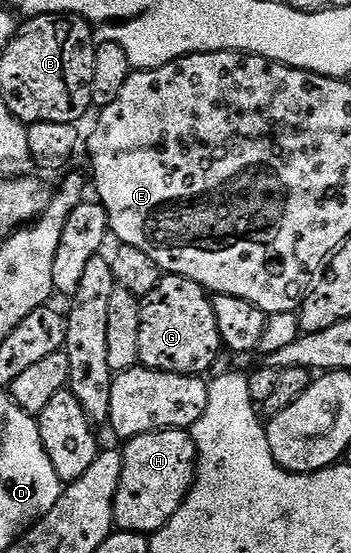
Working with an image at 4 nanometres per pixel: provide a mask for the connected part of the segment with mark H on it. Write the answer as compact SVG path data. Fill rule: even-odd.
M167 428L161 432L147 432L136 436L123 447L122 478L118 482L118 494L114 498L114 524L122 532L151 534L170 522L196 481L196 443L192 441L191 431Z

